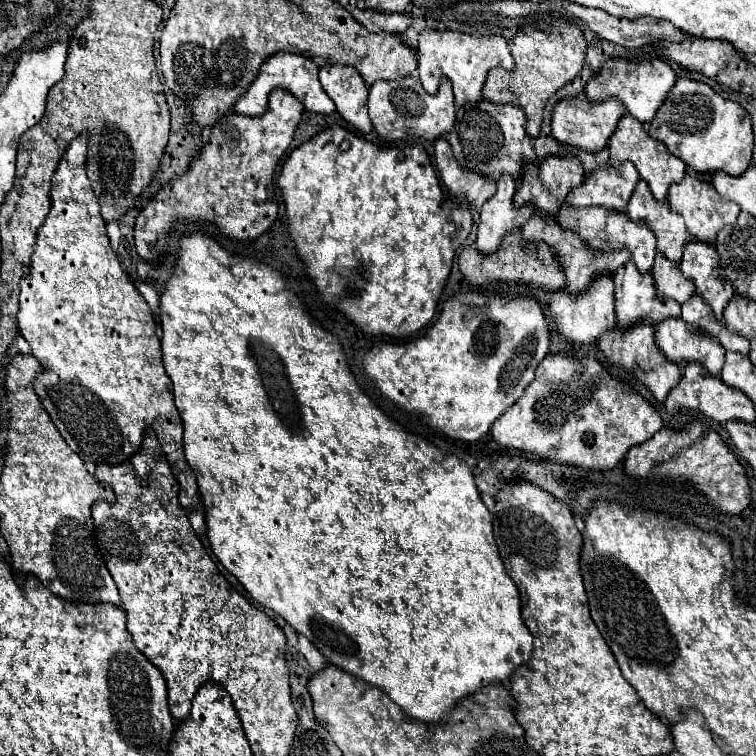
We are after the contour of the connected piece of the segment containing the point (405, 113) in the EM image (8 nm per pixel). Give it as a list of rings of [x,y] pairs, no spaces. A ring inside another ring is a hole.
[[[410,76],[374,82],[368,94],[368,110],[370,110],[370,120],[374,124],[374,130],[388,142],[406,140],[406,138],[436,140],[448,134],[456,122],[454,94],[448,78],[442,78],[442,88],[434,96],[422,88],[420,80]]]

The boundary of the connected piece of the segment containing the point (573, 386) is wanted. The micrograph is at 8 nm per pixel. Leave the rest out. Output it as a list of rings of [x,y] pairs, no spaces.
[[[546,354],[534,380],[522,396],[492,426],[492,436],[502,448],[516,448],[534,456],[570,464],[584,470],[610,470],[624,454],[664,428],[660,412],[634,388],[610,374],[592,356]]]

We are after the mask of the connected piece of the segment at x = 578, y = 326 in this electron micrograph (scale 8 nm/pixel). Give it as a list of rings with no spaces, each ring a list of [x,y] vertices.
[[[602,274],[598,276],[584,292],[572,294],[570,290],[562,288],[558,292],[552,292],[550,296],[550,312],[552,320],[558,326],[558,332],[572,342],[578,344],[594,344],[604,330],[614,328],[616,324],[616,314],[614,314],[614,284],[612,284],[612,274]]]

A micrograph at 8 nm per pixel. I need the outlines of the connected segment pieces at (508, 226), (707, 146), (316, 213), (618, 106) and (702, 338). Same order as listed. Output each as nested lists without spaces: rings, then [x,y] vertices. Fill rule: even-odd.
[[[510,174],[500,176],[496,194],[484,202],[484,208],[480,208],[480,224],[478,224],[478,238],[476,248],[482,254],[494,252],[496,246],[500,246],[502,236],[508,230],[520,228],[528,216],[532,216],[534,208],[530,204],[516,208],[512,202],[512,196],[516,192],[516,180]]]
[[[684,76],[676,80],[664,104],[656,112],[650,136],[662,140],[674,156],[682,158],[696,172],[722,170],[738,176],[752,164],[754,134],[750,114],[738,102],[716,94],[708,84]]]
[[[332,124],[324,132],[316,134],[314,138],[306,140],[304,144],[300,144],[288,156],[288,160],[282,166],[278,186],[280,186],[284,202],[286,202],[290,236],[296,242],[296,250],[298,250],[300,258],[306,264],[308,276],[314,280],[314,284],[320,290],[326,304],[344,312],[366,334],[388,334],[388,336],[394,336],[394,338],[408,338],[432,320],[432,316],[436,312],[436,306],[438,306],[438,298],[440,298],[442,288],[446,284],[446,278],[450,274],[454,254],[464,244],[464,240],[468,236],[468,228],[472,228],[472,214],[470,214],[470,206],[466,202],[454,202],[454,200],[450,200],[448,196],[442,194],[440,180],[438,180],[438,176],[436,176],[436,172],[430,164],[428,152],[420,144],[406,144],[402,148],[400,146],[388,148],[388,146],[368,142],[362,136],[356,136],[354,132],[350,132],[350,130],[346,130],[338,124]],[[342,140],[350,142],[350,146],[346,150],[342,150],[342,146],[340,146]]]
[[[584,94],[566,96],[552,110],[552,134],[556,136],[556,140],[560,144],[572,144],[572,146],[584,148],[588,152],[598,152],[608,144],[624,110],[626,110],[624,104],[616,98],[604,100],[604,102],[590,102],[590,100],[586,100]]]
[[[680,318],[656,324],[656,342],[660,350],[674,362],[700,362],[710,374],[718,374],[724,366],[724,348],[708,332],[692,328]]]

